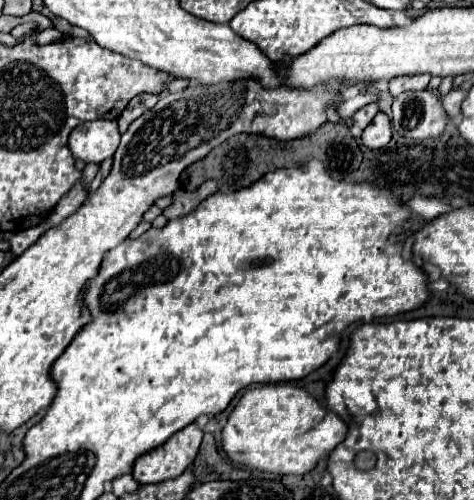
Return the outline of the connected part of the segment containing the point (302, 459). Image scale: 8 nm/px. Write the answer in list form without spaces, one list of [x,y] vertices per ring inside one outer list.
[[[263,385],[245,391],[237,405],[233,407],[227,425],[221,431],[221,445],[227,457],[241,467],[257,469],[271,475],[303,475],[309,473],[321,455],[327,455],[333,451],[335,445],[339,445],[345,439],[347,425],[335,415],[325,411],[321,403],[317,403],[307,391],[295,387],[295,385]]]

